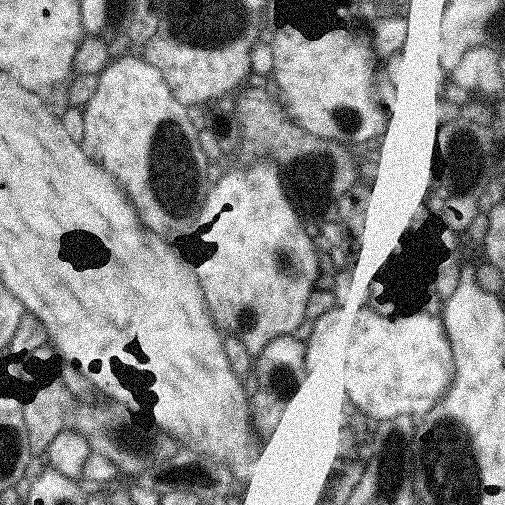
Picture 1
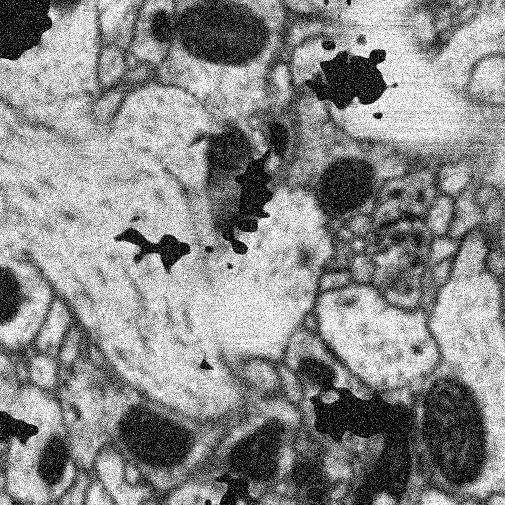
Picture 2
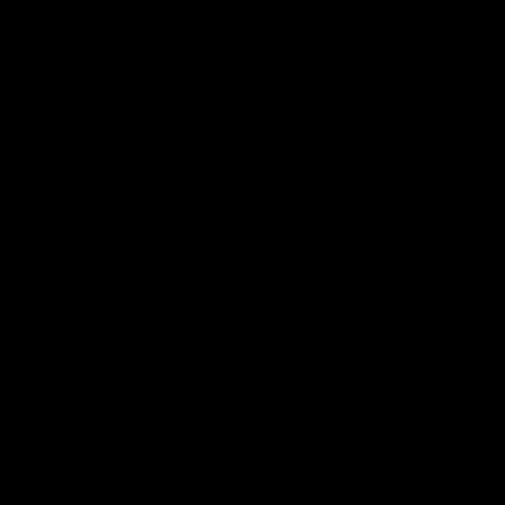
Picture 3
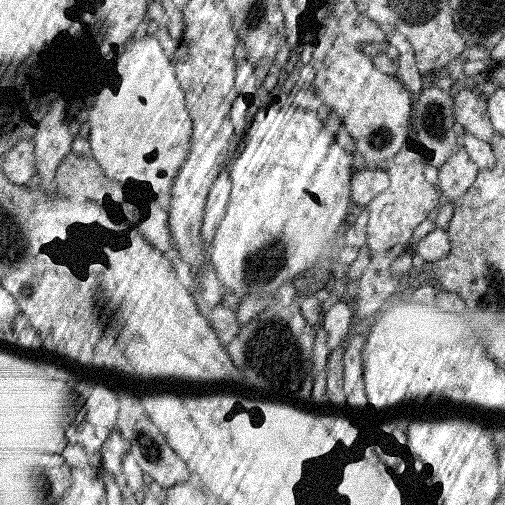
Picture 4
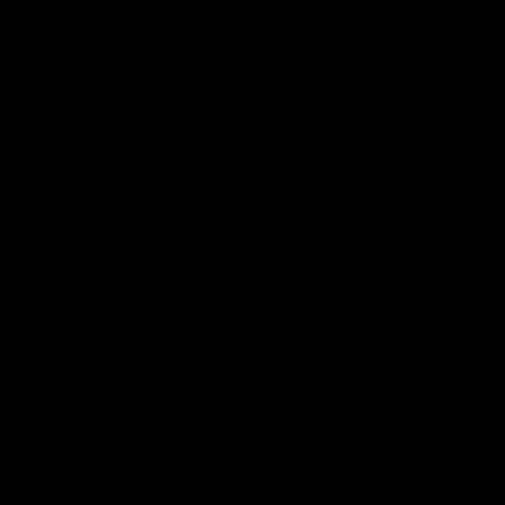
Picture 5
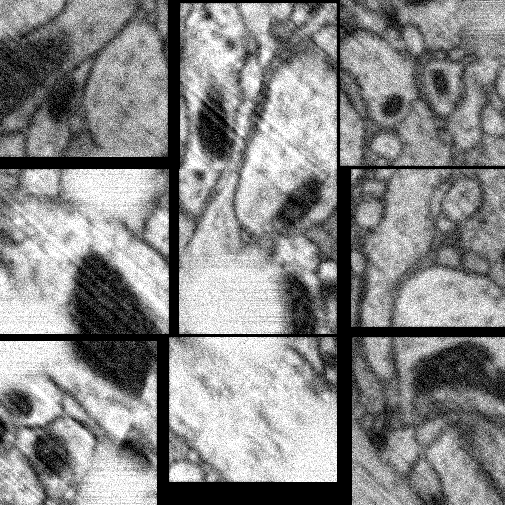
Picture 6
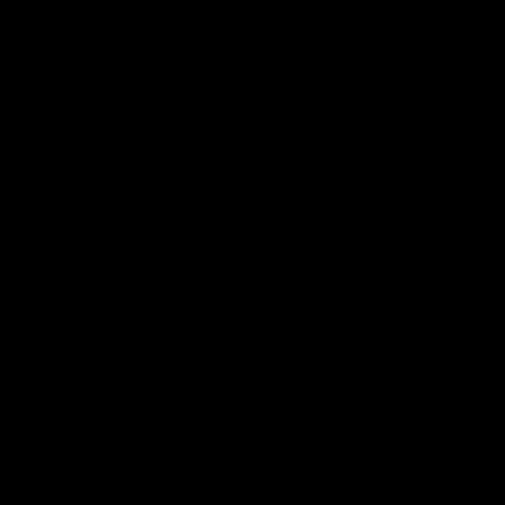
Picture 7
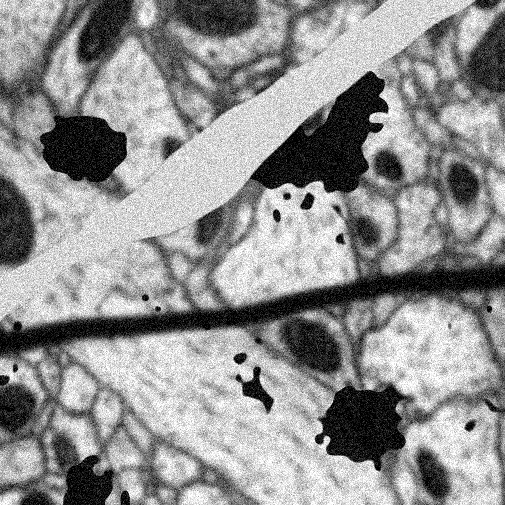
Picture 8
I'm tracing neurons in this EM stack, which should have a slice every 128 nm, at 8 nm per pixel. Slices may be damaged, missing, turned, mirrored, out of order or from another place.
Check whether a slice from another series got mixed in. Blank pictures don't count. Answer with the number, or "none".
none

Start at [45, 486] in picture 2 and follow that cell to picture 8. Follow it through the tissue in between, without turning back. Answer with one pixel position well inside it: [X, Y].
[3, 398]

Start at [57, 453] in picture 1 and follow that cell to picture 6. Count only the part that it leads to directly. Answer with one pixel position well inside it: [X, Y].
[32, 400]

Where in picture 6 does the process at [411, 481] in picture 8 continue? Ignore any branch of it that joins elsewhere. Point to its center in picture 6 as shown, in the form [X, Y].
[404, 449]

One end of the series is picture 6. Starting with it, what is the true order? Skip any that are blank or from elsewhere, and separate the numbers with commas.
6, 4, 8, 1, 2

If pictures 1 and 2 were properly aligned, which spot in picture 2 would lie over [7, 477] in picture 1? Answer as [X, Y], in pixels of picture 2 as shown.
[55, 480]

